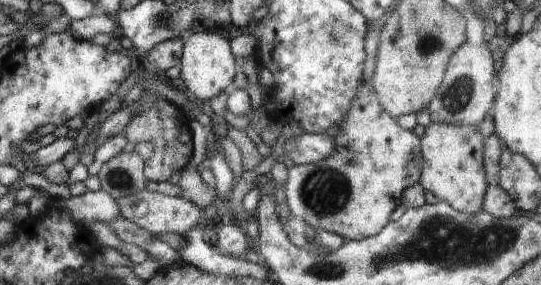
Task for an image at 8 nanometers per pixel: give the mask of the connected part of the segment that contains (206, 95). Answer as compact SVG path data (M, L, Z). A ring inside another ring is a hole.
M190 32L184 38L183 45L180 59L182 81L184 81L186 89L192 95L196 95L198 99L204 101L207 106L210 99L220 95L234 81L236 63L234 63L234 57L230 53L230 45L228 45L228 41L224 37L204 32Z

